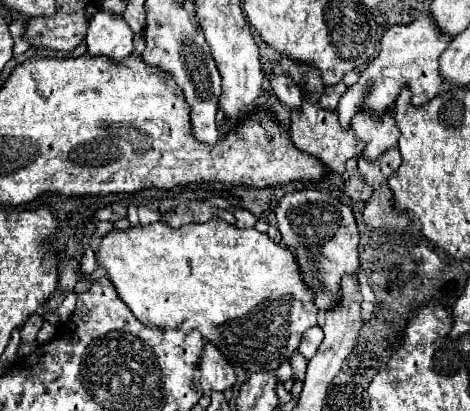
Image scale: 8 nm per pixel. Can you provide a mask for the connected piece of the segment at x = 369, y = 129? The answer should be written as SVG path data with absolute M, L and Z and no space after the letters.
M358 113L352 119L352 131L356 133L358 139L366 143L364 157L368 161L376 161L384 151L398 147L400 131L396 127L394 113L388 113L382 119L370 117L366 113Z

